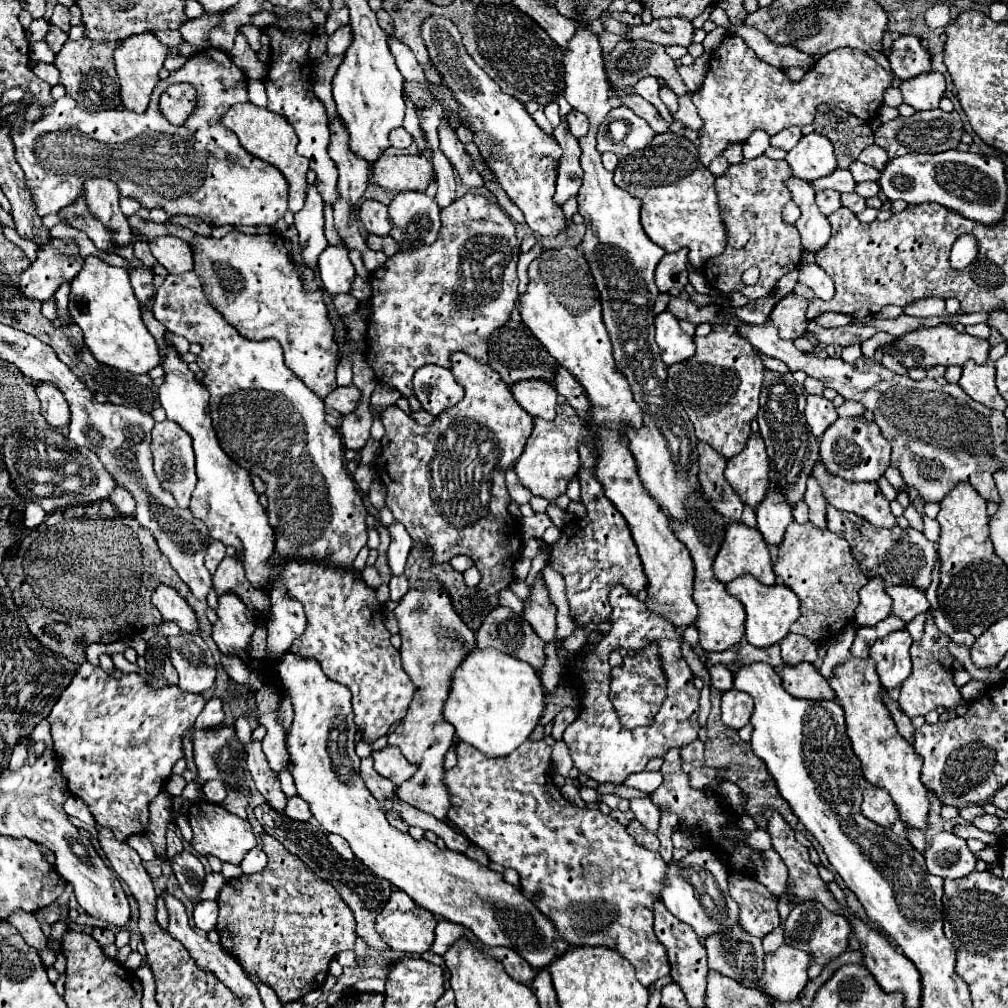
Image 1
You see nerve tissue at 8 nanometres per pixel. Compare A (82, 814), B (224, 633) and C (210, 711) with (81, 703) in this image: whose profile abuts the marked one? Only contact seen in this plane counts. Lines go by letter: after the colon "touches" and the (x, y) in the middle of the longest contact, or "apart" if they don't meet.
A: touches (86, 806)
B: apart
C: touches (198, 714)

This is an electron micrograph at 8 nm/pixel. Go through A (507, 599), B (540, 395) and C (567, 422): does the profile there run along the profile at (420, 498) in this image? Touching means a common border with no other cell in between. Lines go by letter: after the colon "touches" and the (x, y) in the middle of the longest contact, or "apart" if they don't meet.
A: touches (498, 595)
B: touches (520, 404)
C: touches (526, 442)

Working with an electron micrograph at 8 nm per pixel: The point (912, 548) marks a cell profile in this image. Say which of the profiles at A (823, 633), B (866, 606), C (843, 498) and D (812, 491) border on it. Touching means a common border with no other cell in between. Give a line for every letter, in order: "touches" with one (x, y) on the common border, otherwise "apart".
A: touches (850, 550)
B: touches (881, 577)
C: touches (861, 517)
D: touches (825, 516)

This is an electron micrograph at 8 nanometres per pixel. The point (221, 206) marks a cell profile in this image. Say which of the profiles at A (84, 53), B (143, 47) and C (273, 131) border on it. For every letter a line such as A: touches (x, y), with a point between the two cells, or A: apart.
A: touches (75, 101)
B: touches (147, 104)
C: touches (256, 157)

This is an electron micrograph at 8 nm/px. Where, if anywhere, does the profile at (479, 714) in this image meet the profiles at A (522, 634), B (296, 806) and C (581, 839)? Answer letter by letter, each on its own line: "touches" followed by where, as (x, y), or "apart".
A: touches (509, 654)
B: apart
C: touches (485, 754)

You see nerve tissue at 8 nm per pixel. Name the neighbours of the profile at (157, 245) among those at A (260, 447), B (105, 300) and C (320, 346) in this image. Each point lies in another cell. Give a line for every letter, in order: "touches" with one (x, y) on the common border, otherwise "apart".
A: touches (181, 272)
B: apart
C: touches (192, 255)

